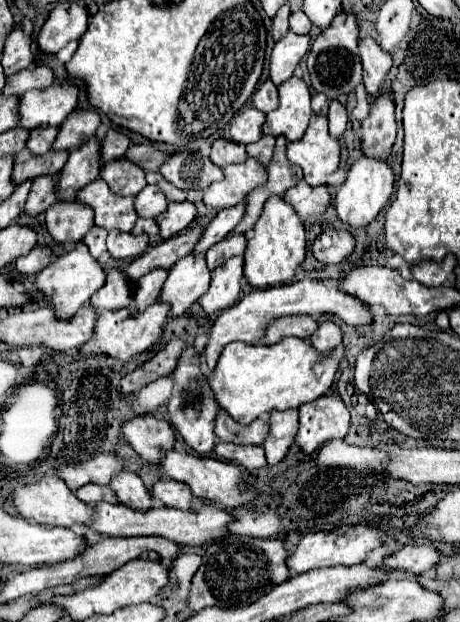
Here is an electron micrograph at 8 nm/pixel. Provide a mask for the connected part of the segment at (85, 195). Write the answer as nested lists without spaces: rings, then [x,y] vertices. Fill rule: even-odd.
[[[95,179],[93,183],[85,185],[77,199],[81,203],[87,203],[95,211],[95,225],[105,227],[107,231],[119,229],[119,231],[131,231],[137,213],[135,213],[135,197],[119,197],[115,195],[103,179]]]

